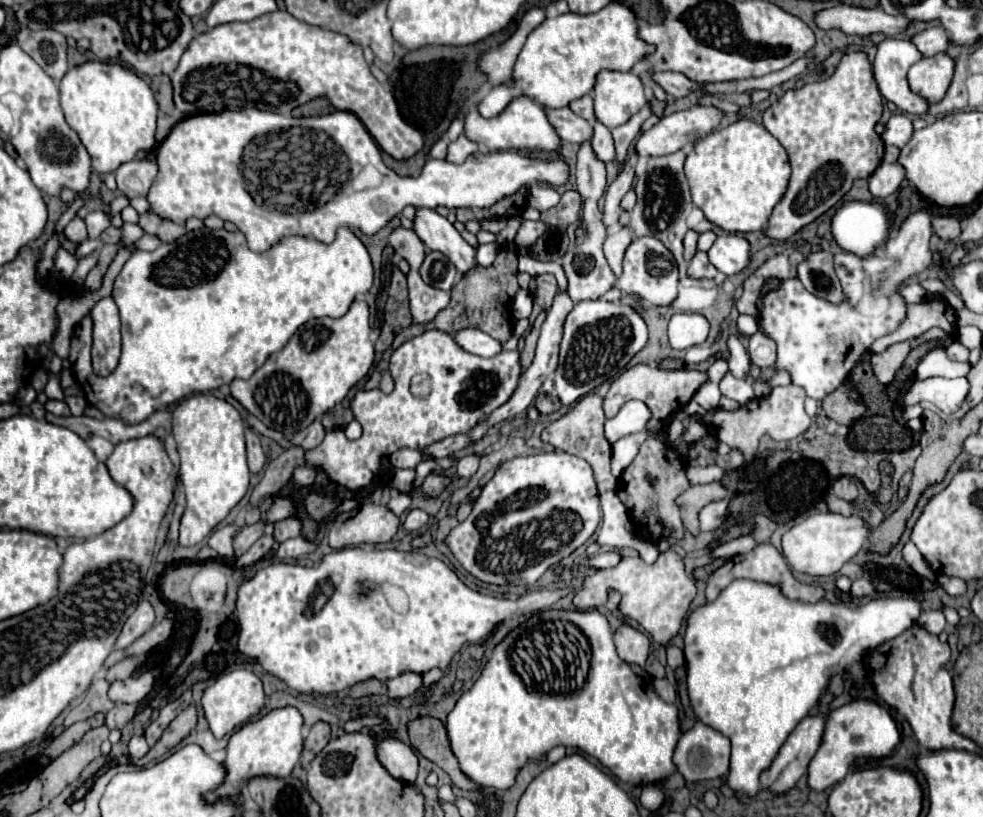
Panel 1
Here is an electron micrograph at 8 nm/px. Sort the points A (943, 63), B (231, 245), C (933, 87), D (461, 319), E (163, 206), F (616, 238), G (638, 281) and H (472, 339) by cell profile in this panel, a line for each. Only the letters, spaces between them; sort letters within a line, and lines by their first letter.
A C
B
D
E
F
G
H

